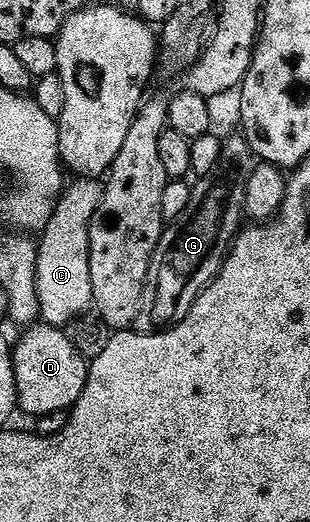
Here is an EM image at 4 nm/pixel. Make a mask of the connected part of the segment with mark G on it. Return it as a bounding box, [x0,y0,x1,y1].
[149,136,257,327]

